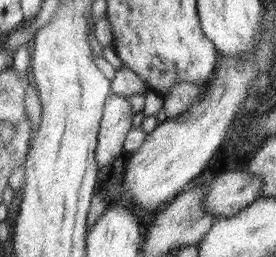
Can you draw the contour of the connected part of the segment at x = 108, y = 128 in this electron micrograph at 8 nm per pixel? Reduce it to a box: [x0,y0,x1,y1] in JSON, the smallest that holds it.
[96,94,134,168]

